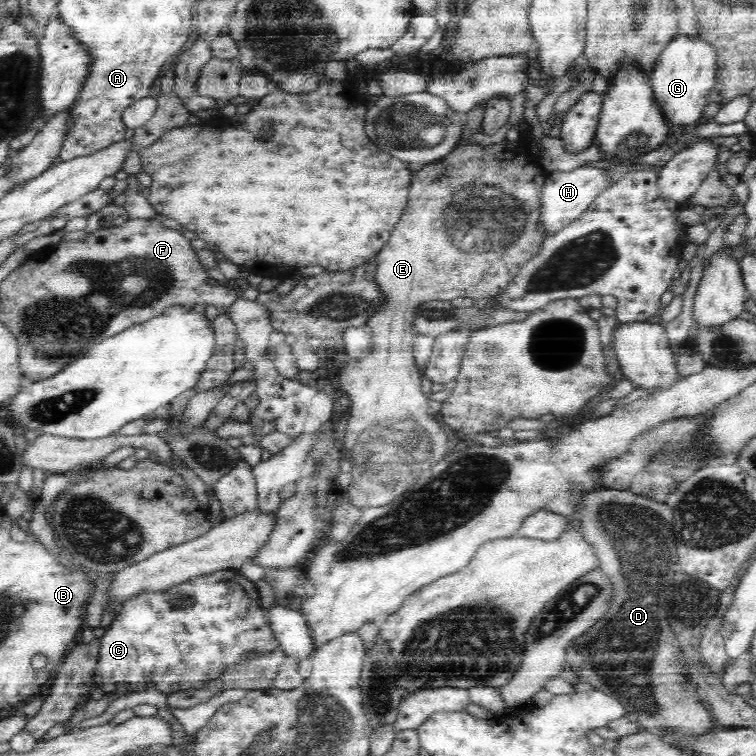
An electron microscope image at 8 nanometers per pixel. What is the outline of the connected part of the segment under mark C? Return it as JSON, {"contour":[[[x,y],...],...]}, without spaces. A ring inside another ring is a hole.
{"contour":[[[220,569],[186,579],[165,589],[142,589],[133,592],[122,602],[104,635],[97,640],[95,668],[83,695],[75,702],[74,711],[80,712],[92,700],[92,692],[100,690],[104,696],[118,698],[120,692],[142,692],[148,688],[170,696],[178,690],[206,688],[220,678],[230,666],[272,654],[280,649],[280,641],[273,635],[266,618],[260,589],[240,570]]]}

